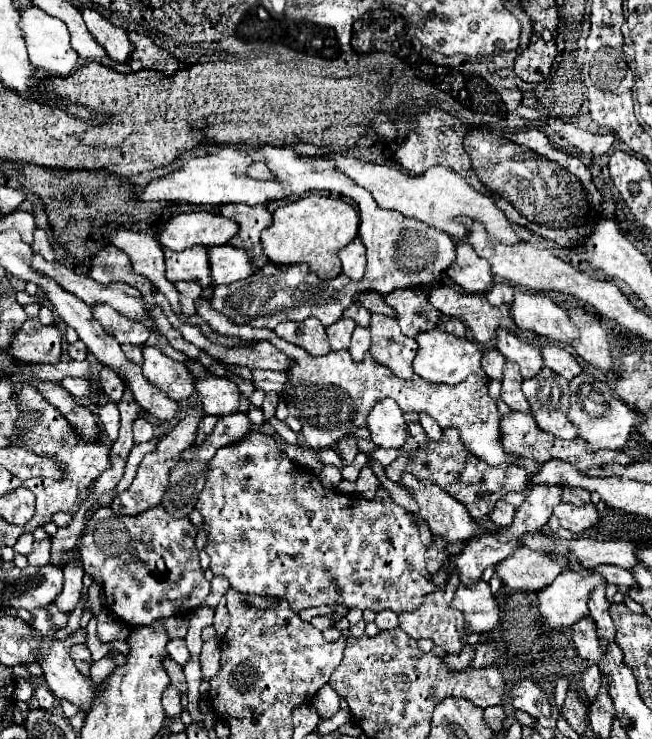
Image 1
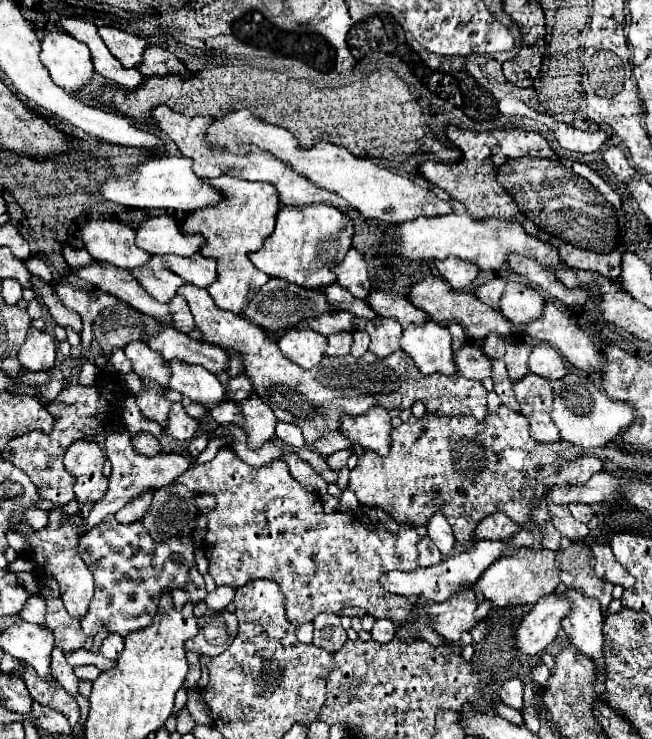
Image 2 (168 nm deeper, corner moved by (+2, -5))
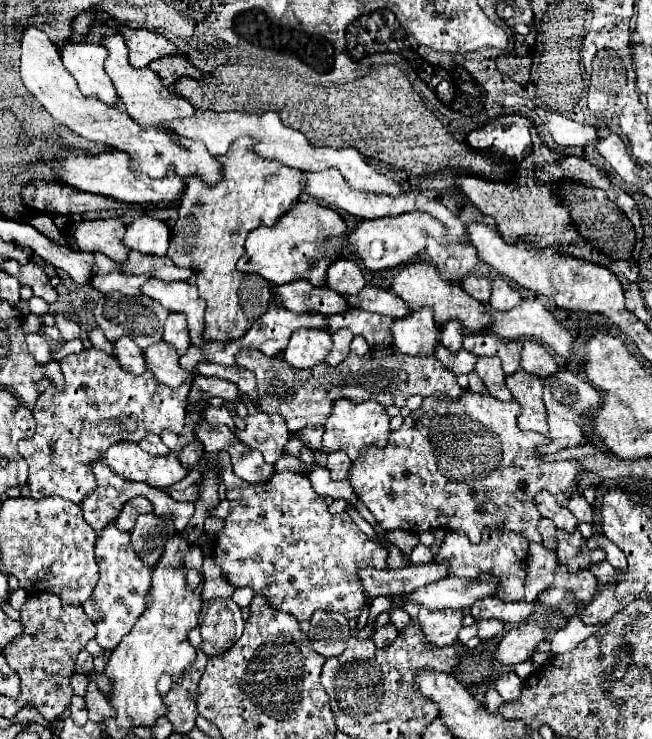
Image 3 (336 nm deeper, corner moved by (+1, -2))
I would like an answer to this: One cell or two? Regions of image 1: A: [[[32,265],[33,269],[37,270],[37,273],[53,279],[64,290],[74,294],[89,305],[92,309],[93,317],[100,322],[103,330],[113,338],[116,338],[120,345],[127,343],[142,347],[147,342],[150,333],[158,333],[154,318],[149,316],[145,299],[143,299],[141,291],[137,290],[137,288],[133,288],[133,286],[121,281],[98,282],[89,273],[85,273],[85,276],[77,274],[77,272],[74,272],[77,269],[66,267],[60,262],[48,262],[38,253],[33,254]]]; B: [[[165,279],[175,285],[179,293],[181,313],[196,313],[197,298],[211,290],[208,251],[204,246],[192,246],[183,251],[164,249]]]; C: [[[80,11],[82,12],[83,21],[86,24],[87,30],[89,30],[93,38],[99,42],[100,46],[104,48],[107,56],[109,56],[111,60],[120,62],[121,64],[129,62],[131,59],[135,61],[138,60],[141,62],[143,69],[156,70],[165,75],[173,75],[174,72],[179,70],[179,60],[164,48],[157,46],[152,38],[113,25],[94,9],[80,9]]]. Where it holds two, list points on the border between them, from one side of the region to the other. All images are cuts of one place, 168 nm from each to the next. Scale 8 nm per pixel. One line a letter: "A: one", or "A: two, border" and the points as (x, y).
A: two, border (91, 308), (94, 305), (106, 303), (134, 321), (139, 322), (150, 332)
B: two, border (174, 284), (180, 280), (196, 281), (206, 290)
C: two, border (128, 31), (128, 38), (133, 45), (130, 59)

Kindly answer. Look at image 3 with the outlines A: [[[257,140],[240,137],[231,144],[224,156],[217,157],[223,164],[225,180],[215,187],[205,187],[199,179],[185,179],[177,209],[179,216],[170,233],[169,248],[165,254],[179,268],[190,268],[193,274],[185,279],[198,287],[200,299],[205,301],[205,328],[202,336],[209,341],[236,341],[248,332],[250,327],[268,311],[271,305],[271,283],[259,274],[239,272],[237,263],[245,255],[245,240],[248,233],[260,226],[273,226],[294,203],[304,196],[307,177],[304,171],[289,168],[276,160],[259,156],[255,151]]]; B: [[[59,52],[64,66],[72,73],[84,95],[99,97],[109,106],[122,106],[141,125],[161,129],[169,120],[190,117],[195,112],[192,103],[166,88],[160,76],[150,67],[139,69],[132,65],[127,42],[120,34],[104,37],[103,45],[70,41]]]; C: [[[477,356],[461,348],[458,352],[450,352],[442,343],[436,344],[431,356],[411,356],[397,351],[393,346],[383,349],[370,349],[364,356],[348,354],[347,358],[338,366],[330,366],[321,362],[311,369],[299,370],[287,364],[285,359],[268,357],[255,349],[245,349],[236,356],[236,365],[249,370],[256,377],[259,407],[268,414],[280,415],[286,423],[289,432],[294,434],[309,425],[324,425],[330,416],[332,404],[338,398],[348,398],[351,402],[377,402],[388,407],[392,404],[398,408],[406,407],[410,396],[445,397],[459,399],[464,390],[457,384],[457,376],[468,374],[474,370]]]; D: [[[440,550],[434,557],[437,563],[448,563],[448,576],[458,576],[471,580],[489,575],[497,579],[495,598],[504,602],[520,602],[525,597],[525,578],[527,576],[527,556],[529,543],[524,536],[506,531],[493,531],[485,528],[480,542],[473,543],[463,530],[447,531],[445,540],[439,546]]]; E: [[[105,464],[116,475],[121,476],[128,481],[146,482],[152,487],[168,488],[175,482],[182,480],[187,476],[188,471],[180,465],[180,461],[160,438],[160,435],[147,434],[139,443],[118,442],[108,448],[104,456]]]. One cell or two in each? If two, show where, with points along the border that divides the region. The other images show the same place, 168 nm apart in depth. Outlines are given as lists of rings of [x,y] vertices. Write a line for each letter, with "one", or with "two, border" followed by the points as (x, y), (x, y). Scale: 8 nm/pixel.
A: one
B: two, border (103, 44), (107, 52), (103, 66), (119, 95), (120, 104)
C: two, border (433, 354), (435, 359), (456, 376)
D: one
E: two, border (138, 445), (152, 454), (158, 455), (166, 455), (170, 450)

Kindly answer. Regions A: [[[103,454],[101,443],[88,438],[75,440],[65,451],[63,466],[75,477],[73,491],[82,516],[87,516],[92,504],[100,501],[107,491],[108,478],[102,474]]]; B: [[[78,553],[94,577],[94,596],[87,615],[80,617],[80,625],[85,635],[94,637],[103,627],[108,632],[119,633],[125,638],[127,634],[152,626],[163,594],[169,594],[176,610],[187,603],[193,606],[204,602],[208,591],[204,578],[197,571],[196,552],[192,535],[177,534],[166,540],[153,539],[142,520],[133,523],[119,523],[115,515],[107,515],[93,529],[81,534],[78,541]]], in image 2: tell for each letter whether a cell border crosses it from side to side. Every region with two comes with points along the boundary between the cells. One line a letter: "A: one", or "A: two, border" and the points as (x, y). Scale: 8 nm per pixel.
A: one
B: one

